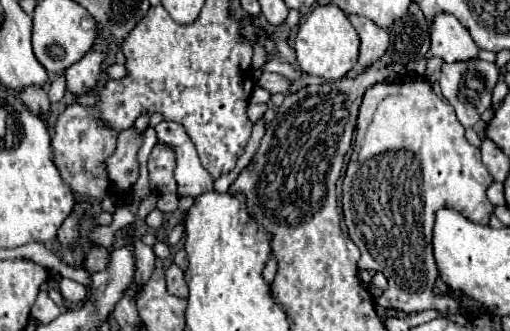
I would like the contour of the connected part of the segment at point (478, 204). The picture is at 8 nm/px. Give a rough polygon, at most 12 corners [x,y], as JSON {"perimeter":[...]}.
{"perimeter":[[423,77],[365,91],[353,243],[403,313],[435,293],[437,209],[489,223],[493,177]]}

